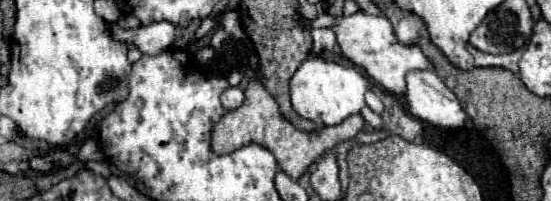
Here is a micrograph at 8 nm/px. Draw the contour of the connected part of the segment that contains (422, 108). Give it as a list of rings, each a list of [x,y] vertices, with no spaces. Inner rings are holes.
[[[409,71],[407,73],[407,107],[409,113],[421,121],[427,121],[437,127],[459,129],[467,121],[465,111],[459,105],[459,99],[445,83],[437,77],[435,71]]]

